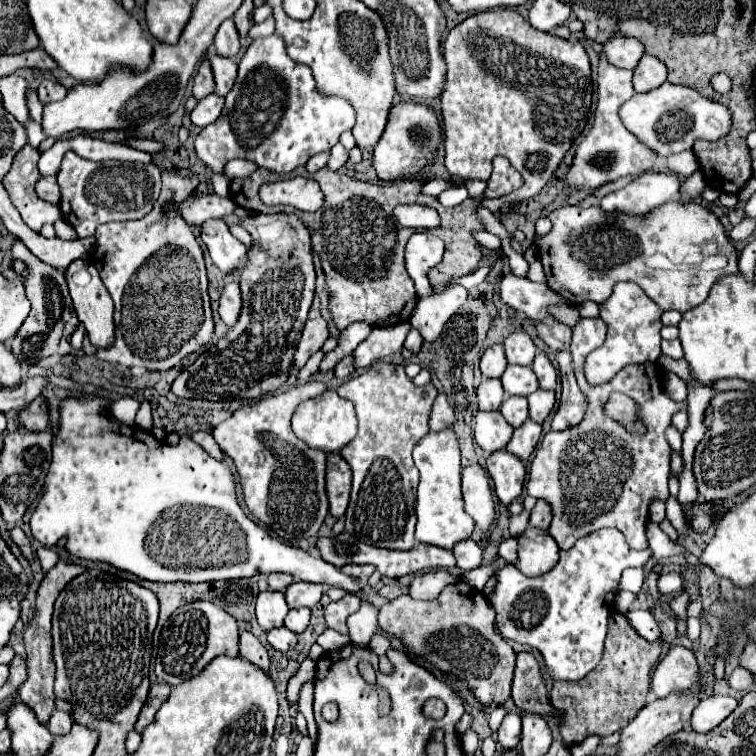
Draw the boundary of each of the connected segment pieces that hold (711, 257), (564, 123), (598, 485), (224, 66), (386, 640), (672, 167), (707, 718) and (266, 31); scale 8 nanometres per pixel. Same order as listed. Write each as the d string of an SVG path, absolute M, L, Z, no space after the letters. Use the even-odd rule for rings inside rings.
M664 203L658 209L650 211L642 217L632 217L628 213L620 211L604 211L598 205L592 207L578 207L568 205L560 207L550 213L552 229L538 237L534 235L534 243L538 247L538 253L548 255L550 265L550 279L548 285L554 291L568 291L568 301L572 305L580 305L584 301L596 301L604 303L608 295L612 295L612 289L618 281L634 281L642 285L642 289L652 297L664 311L676 309L680 313L686 313L688 309L700 305L706 301L712 285L726 275L738 273L738 253L724 233L724 227L720 225L718 217L710 213L706 207L698 203Z
M496 9L496 11L484 11L484 13L476 13L476 15L470 15L468 19L464 19L460 25L456 25L446 41L444 41L444 59L446 59L446 65L448 65L448 85L446 85L446 91L442 95L442 107L440 107L440 113L442 113L442 121L444 121L444 147L446 147L446 169L448 173L456 175L465 179L489 179L490 173L492 173L492 159L496 155L504 155L510 159L510 163L520 171L520 175L524 177L524 185L518 189L518 191L512 191L512 193L497 198L497 199L484 199L480 204L482 207L486 207L492 213L501 212L502 203L504 201L512 201L512 203L522 203L522 201L528 201L532 199L534 195L540 193L540 189L550 181L550 177L556 173L558 165L562 163L564 155L568 153L568 149L572 147L574 139L584 131L586 127L586 121L588 121L588 115L590 115L590 107L592 107L592 71L590 71L590 59L584 51L584 47L578 43L578 41L566 41L566 39L560 39L552 33L540 33L538 29L534 29L528 19L524 19L518 11L514 9Z
M600 317L596 319L582 319L578 321L578 325L574 327L574 335L572 335L572 345L570 345L570 353L572 353L572 363L574 363L574 375L578 381L578 387L582 389L584 395L588 395L590 399L590 407L588 413L584 415L584 419L576 425L570 427L566 431L550 431L544 435L536 457L532 461L532 475L528 481L534 481L532 487L532 495L536 499L542 499L544 493L544 501L552 507L554 513L554 521L548 529L548 533L556 539L560 549L570 549L580 537L588 535L590 529L596 531L600 527L618 527L624 535L626 541L634 547L634 549L646 549L648 547L648 539L646 539L646 523L648 523L648 507L652 501L666 501L670 497L668 493L668 477L670 477L670 453L672 447L668 445L664 431L670 425L670 419L676 411L684 409L684 403L676 403L672 401L666 393L664 393L664 371L656 369L652 365L652 381L648 377L646 365L628 365L622 369L622 373L618 373L608 385L598 385L592 387L586 383L584 379L584 359L586 355L600 347L604 343L606 337L606 325ZM610 393L624 393L628 397L632 397L638 405L638 417L640 421L646 425L646 433L644 435L636 435L630 433L624 425L620 425L616 419L608 417L604 413L604 405L608 403L608 395Z
M210 55L208 57L212 63L212 71L214 71L214 81L216 81L216 95L226 97L230 93L230 89L234 87L234 79L236 79L236 71L238 65L234 59L228 57L220 57L220 55Z
M378 633L378 635L374 635L372 637L372 641L370 641L370 645L368 645L370 649L374 649L378 655L384 655L386 653L386 649L390 647L390 637L388 635L384 635L384 633Z
M690 149L668 157L667 167L669 171L686 178L699 169L699 163L694 151Z
M730 695L704 697L692 713L692 729L696 733L708 733L714 727L718 727L736 707L738 707L738 701Z
M268 17L264 23L256 23L256 25L252 27L250 37L252 37L252 39L256 39L256 37L268 37L268 35L272 35L272 33L274 33L274 19Z

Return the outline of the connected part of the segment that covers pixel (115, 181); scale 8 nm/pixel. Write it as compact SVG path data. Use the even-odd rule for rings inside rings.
M66 151L58 173L58 185L62 193L58 203L62 219L74 227L78 237L92 237L102 223L140 219L152 211L160 195L160 169L154 163L88 161L74 151Z

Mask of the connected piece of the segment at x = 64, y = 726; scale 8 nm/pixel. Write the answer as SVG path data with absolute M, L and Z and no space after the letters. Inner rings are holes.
M54 711L54 715L48 721L48 731L52 735L66 735L70 731L72 723L74 723L74 719L72 719L70 713L66 713L66 711Z

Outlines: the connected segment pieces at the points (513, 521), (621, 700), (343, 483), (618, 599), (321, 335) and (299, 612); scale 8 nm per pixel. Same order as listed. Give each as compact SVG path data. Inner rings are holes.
M524 511L522 515L515 515L510 517L510 537L520 537L520 533L528 527L528 511Z
M614 613L610 617L610 625L608 625L604 655L602 655L602 661L596 665L596 669L592 669L592 673L588 673L580 681L555 681L553 683L550 700L553 707L564 713L564 721L560 723L560 735L564 739L564 743L566 745L578 745L590 735L606 737L606 735L612 735L612 733L624 729L636 717L636 713L642 707L646 707L646 695L648 695L648 689L650 689L650 675L660 661L660 653L662 653L662 639L658 639L654 643L646 641L644 637L640 637L634 631L634 627L628 623L628 619L624 615Z
M330 453L326 463L326 495L332 517L338 519L344 515L348 507L351 487L352 473L348 469L348 463L338 453Z
M619 591L615 595L615 605L618 606L618 608L622 612L629 611L629 606L634 601L635 595L629 591Z
M322 317L314 319L314 321L306 321L290 369L292 367L296 367L296 369L298 367L304 367L304 363L308 361L308 357L312 353L316 353L326 339L328 339L328 327L326 327L326 321Z
M290 609L284 619L284 627L288 627L294 633L302 633L308 627L308 621L310 621L310 609Z

